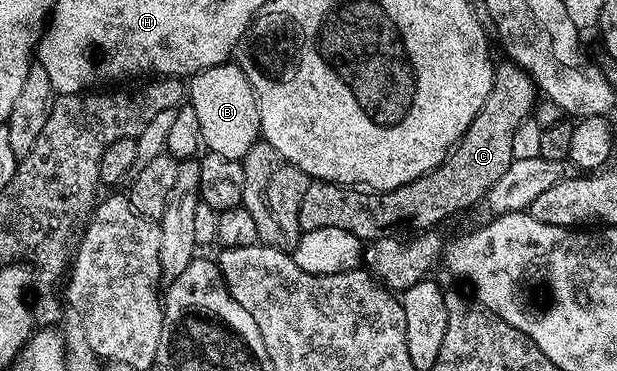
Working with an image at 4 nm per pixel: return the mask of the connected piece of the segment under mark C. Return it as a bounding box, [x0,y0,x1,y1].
[300,60,540,240]

